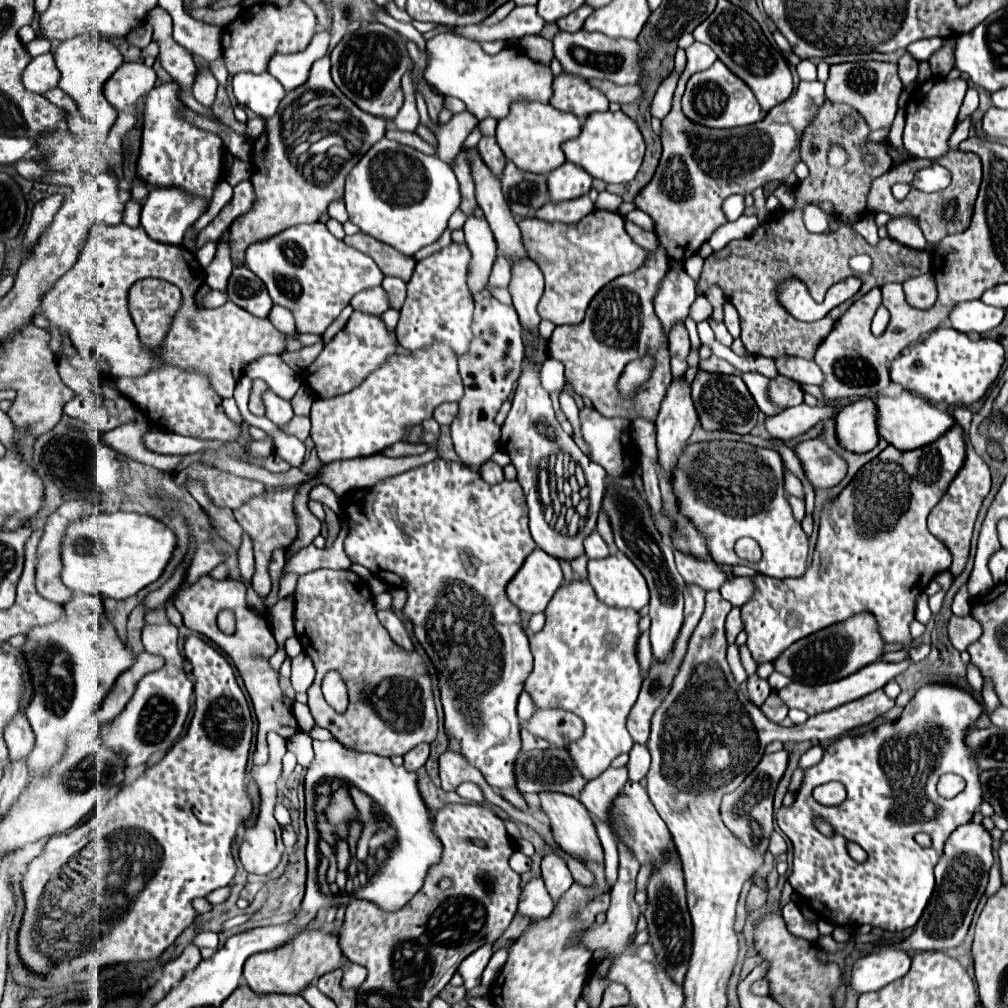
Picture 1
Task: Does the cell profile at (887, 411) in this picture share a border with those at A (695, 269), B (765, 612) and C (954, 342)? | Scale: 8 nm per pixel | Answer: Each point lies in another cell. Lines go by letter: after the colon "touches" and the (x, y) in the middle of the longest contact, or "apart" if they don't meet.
A: apart
B: touches (921, 445)
C: touches (916, 393)

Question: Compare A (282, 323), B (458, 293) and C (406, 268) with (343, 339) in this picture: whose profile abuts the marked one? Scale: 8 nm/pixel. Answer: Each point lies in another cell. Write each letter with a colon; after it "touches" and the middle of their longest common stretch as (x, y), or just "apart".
A: apart
B: touches (396, 336)
C: apart

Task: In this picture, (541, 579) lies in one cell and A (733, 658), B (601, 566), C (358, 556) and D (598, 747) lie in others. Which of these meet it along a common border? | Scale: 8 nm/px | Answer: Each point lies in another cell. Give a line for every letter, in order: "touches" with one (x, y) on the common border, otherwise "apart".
A: apart
B: apart
C: touches (512, 577)
D: touches (552, 597)

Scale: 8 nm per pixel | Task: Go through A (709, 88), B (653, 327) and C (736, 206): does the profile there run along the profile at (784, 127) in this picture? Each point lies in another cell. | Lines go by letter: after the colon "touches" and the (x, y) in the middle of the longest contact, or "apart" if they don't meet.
A: touches (701, 123)
B: touches (660, 245)
C: touches (731, 195)

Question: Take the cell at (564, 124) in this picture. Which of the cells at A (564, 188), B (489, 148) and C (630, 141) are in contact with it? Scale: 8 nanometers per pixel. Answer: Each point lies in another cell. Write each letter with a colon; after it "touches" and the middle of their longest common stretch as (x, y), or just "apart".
A: touches (556, 167)
B: touches (501, 149)
C: touches (570, 139)

